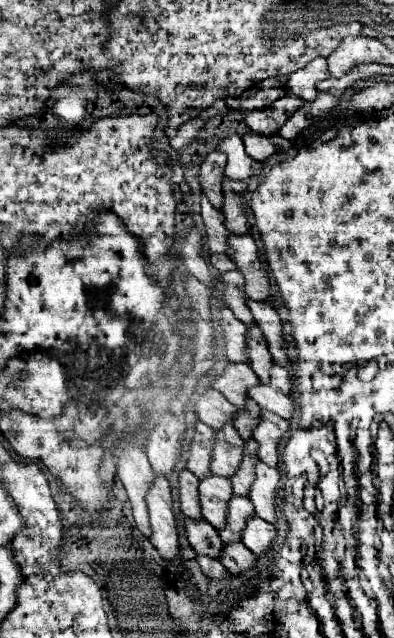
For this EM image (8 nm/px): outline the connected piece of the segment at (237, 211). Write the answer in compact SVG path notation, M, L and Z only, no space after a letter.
M224 179L224 215L226 215L226 227L234 235L248 233L246 213L244 213L244 201L242 195L246 193L246 183Z

